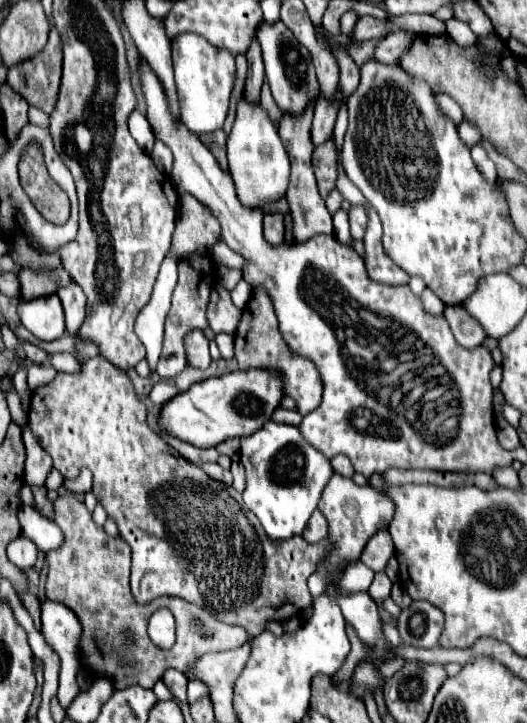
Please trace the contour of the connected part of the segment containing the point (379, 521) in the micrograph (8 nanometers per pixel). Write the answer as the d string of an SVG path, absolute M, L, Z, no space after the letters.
M333 474L333 480L329 480L329 484L325 486L319 510L325 514L329 522L329 538L333 540L329 558L325 560L325 564L319 566L319 572L333 572L331 568L339 562L349 562L349 564L357 562L367 540L377 530L387 528L389 520L393 520L393 500L389 500L389 496L377 492L371 486L357 486L353 484L353 480L343 478L339 474Z

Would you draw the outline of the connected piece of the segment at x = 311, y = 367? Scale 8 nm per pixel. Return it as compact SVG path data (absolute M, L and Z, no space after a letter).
M255 288L251 300L243 308L243 316L241 316L241 322L235 332L235 358L237 358L241 370L247 370L247 368L277 368L277 370L281 370L287 376L287 396L295 398L297 408L303 416L319 406L323 388L321 388L321 376L317 372L317 366L309 358L305 358L305 356L301 358L299 354L289 350L287 342L283 340L283 336L279 332L273 302L269 300L269 294L263 288Z

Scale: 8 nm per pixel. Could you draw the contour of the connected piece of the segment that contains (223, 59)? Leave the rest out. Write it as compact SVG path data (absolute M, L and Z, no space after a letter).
M181 34L171 42L171 46L183 124L189 128L189 132L197 136L203 132L221 130L235 82L235 58L227 50L211 46L205 38L197 34Z

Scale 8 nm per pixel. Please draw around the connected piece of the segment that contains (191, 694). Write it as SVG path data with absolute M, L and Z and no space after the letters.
M191 680L191 682L187 684L187 702L193 704L193 702L195 702L197 698L201 698L201 696L209 696L209 690L205 688L203 682Z

